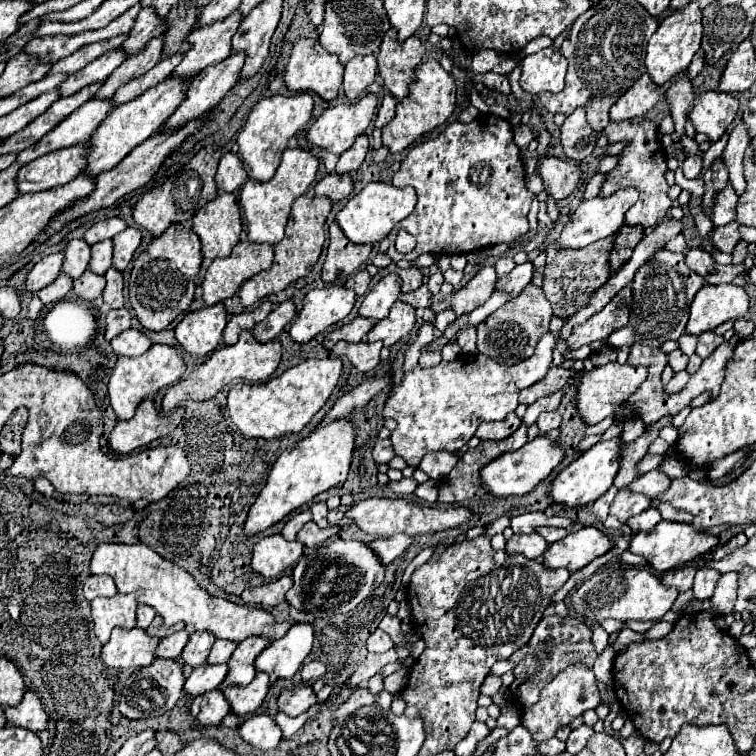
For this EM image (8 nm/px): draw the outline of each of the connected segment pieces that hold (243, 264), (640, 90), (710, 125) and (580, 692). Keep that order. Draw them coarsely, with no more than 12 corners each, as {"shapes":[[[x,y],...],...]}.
{"shapes":[[[239,241],[203,277],[207,305],[273,263],[273,247]],[[647,73],[619,97],[611,121],[647,113],[663,93]],[[721,91],[697,97],[689,121],[709,137],[721,139],[739,101]],[[571,665],[523,711],[537,741],[601,703],[597,679]]]}

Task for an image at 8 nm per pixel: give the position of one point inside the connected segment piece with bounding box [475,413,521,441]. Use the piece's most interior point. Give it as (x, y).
(495, 430)

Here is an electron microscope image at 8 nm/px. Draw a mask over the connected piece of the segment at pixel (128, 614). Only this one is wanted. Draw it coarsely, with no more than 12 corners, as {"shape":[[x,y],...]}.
{"shape":[[137,597],[91,601],[95,635],[109,641],[113,627],[136,626]]}

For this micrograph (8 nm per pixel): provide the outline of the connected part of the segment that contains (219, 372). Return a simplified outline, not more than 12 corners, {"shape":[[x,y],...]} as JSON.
{"shape":[[243,331],[187,379],[166,390],[162,409],[213,399],[225,385],[265,381],[281,343]]}

